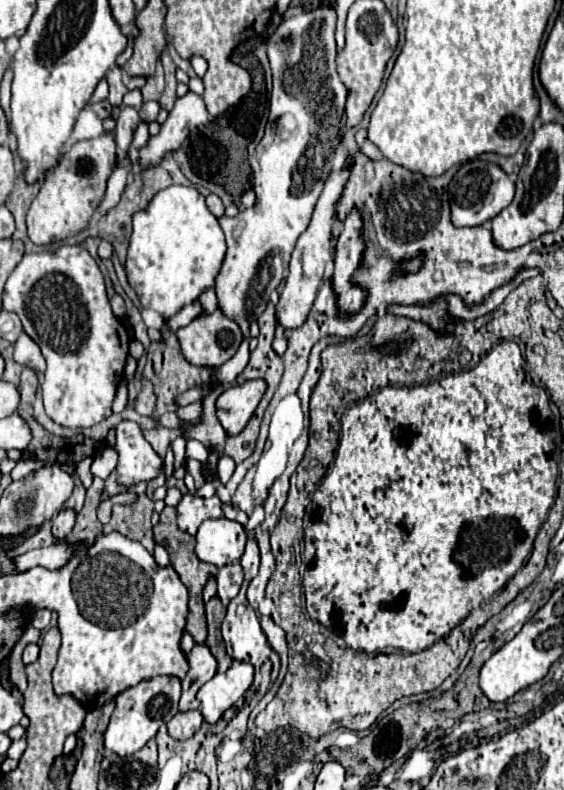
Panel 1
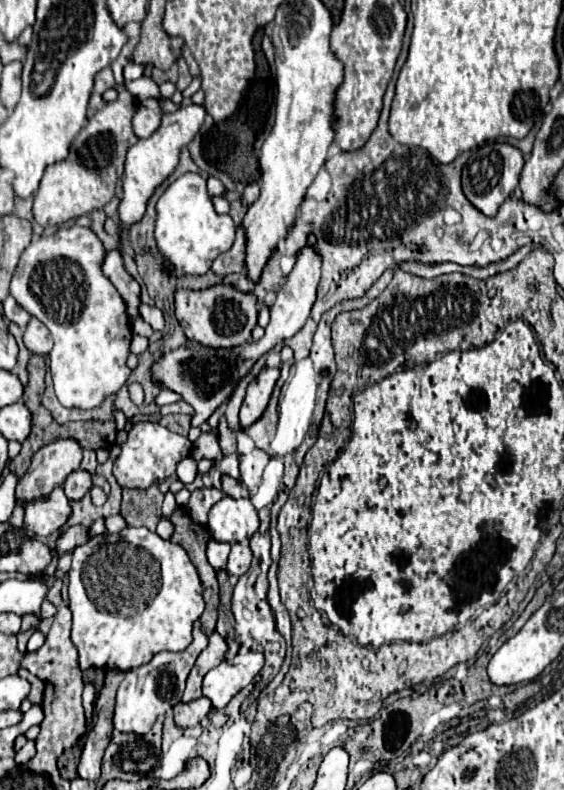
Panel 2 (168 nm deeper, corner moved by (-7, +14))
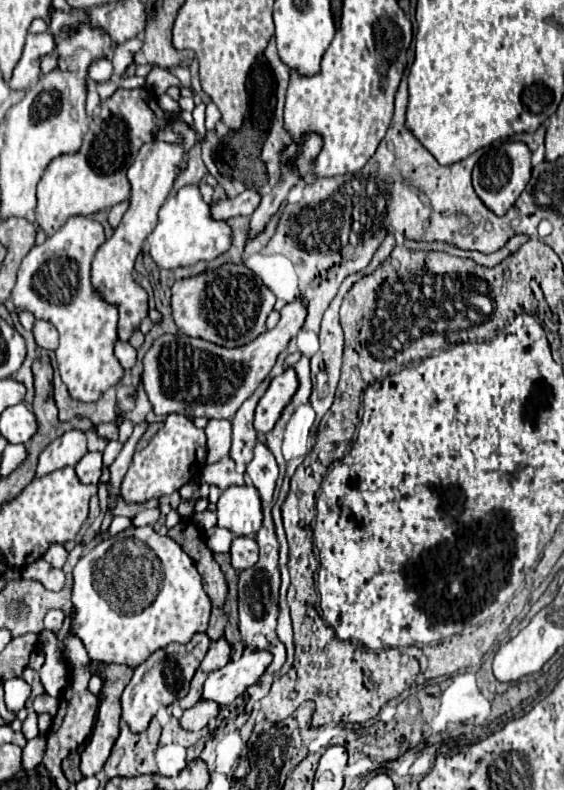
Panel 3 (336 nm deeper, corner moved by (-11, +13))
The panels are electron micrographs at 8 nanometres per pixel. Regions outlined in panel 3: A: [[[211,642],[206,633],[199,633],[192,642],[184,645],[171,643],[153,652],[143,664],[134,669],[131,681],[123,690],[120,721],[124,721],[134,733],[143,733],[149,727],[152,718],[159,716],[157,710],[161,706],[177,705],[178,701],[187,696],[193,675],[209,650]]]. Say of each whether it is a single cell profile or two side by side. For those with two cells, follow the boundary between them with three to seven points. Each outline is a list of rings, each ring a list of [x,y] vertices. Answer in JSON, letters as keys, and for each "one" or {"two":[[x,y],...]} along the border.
{"A":"one"}

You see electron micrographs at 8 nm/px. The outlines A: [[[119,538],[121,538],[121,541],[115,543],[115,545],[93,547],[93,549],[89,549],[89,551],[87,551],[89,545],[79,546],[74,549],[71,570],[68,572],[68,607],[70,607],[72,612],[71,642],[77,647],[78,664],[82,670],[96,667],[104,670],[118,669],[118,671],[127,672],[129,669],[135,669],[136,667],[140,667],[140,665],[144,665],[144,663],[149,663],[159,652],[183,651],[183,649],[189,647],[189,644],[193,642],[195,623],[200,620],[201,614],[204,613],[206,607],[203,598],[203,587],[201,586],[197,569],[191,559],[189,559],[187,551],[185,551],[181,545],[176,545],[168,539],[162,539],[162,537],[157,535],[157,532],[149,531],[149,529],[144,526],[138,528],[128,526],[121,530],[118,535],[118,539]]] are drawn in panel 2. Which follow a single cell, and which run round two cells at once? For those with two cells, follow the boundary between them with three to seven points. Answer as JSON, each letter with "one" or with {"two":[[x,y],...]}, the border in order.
{"A":"one"}

